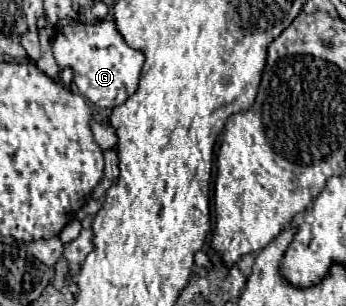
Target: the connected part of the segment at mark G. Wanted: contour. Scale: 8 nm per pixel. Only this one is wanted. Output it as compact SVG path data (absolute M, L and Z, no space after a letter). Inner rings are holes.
M113 21L75 23L59 27L53 39L53 55L59 67L71 67L75 73L75 85L83 97L91 103L113 109L121 105L129 95L137 91L139 73L143 67L143 53L131 49L119 35Z

